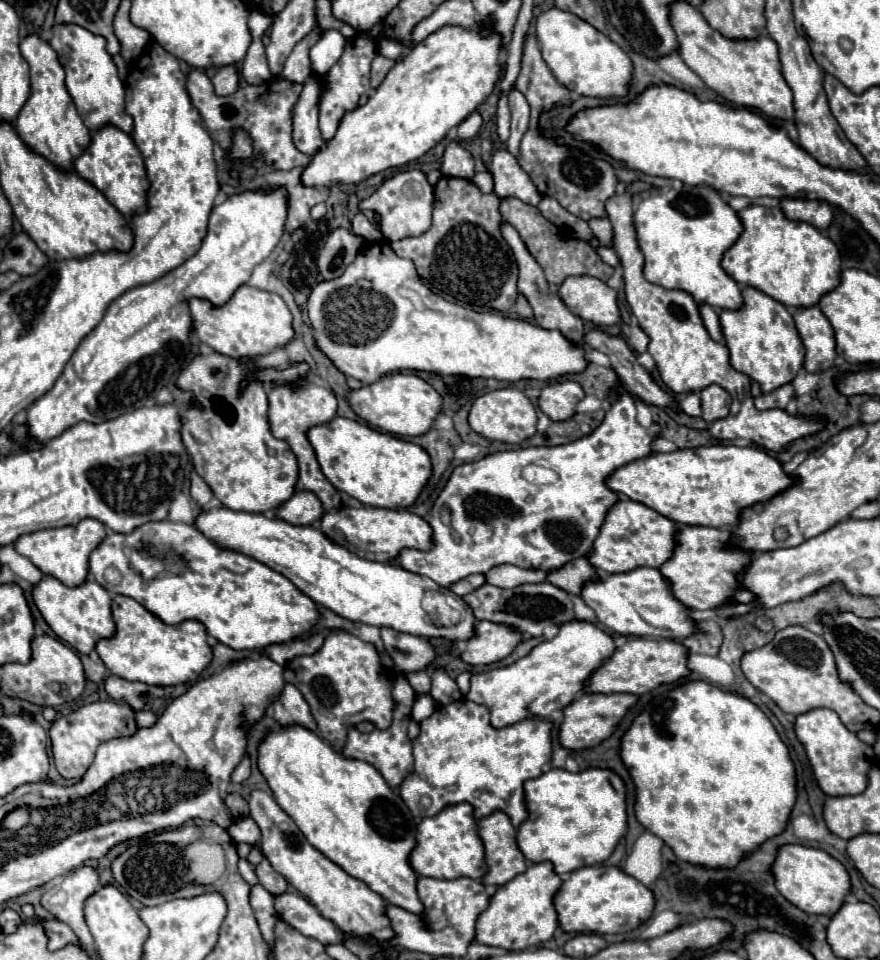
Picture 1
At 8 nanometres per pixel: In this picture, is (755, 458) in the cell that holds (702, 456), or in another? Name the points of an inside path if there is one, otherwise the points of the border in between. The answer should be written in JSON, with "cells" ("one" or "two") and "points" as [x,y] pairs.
{"cells":"one","points":[[720,454]]}

